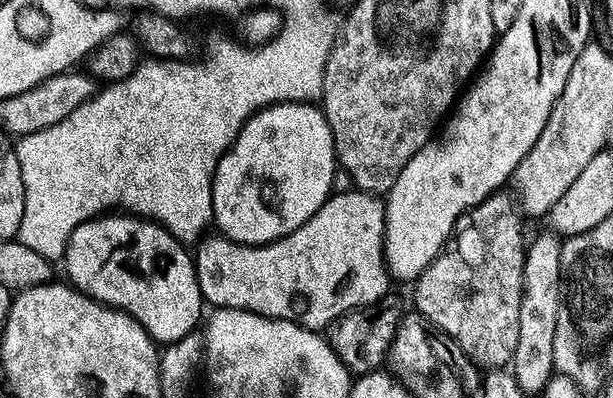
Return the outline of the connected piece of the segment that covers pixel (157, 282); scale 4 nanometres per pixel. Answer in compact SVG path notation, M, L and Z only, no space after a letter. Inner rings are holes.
M106 212L91 218L88 222L79 224L75 232L71 232L63 265L69 273L68 281L82 294L130 314L158 344L183 340L183 336L194 333L202 321L203 299L194 259L181 242L154 221L136 217L128 212Z

